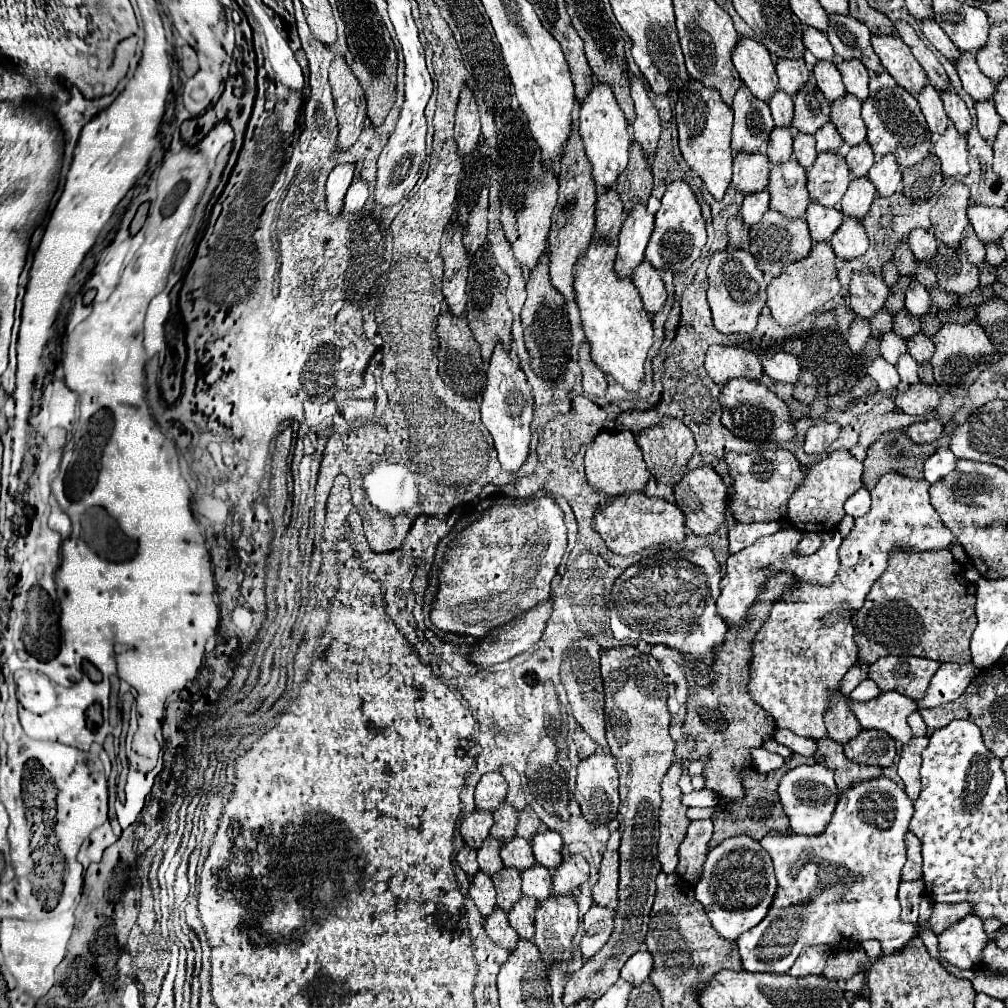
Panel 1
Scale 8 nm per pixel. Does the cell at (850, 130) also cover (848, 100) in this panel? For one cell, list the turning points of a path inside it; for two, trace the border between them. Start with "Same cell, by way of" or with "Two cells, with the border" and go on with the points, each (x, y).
Same cell, by way of (845, 115)

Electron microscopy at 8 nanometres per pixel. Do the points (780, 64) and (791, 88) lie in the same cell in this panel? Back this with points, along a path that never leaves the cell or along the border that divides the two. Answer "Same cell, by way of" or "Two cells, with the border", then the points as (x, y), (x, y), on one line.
Same cell, by way of (786, 77)

